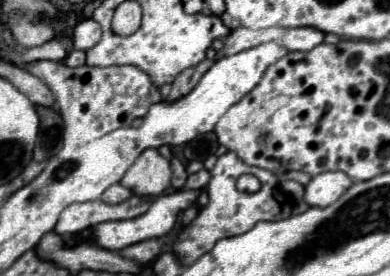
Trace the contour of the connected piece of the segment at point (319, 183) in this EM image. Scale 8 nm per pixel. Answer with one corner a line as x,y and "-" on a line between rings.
328,171
312,177
312,181
306,185
304,201
308,205
332,205
332,201
340,199
340,193
352,185
352,179
346,173
340,171

